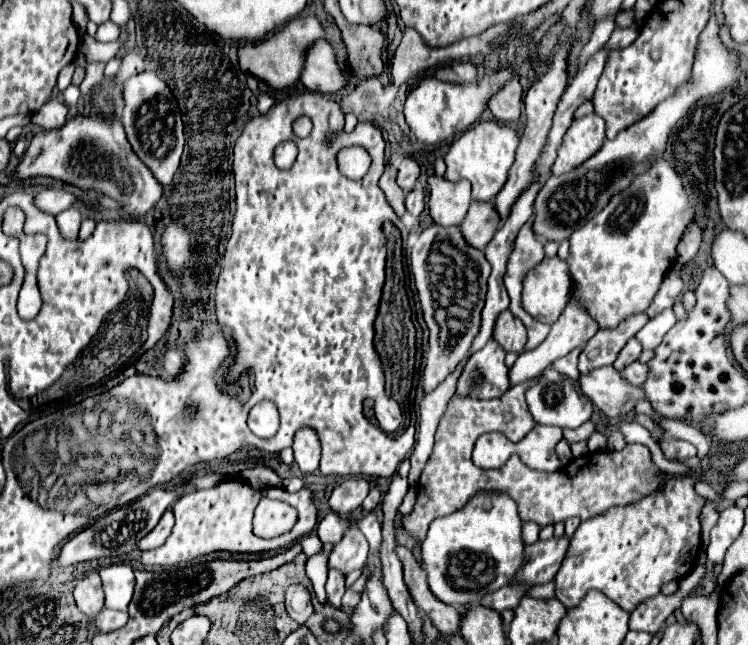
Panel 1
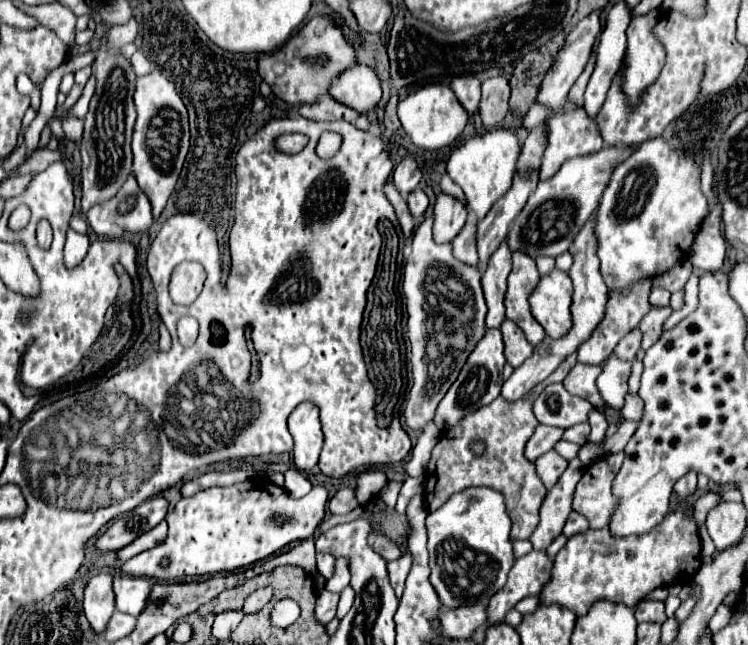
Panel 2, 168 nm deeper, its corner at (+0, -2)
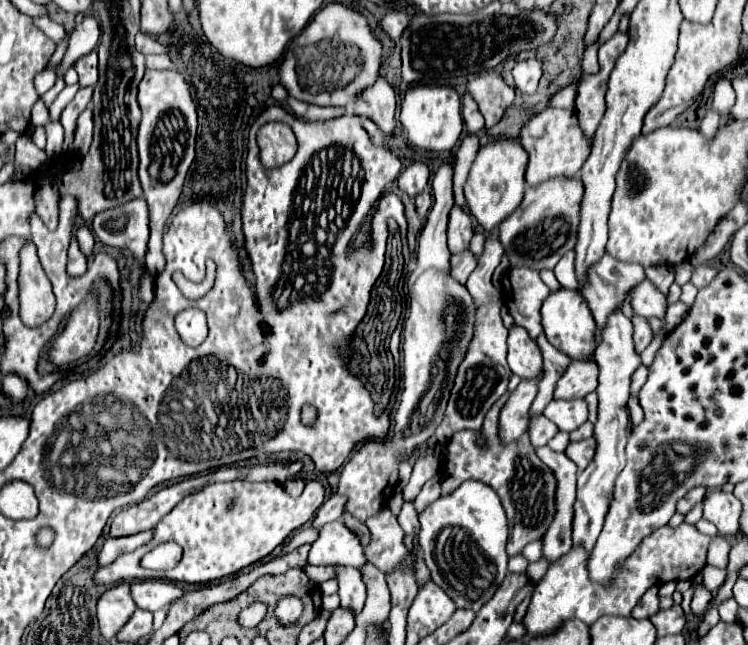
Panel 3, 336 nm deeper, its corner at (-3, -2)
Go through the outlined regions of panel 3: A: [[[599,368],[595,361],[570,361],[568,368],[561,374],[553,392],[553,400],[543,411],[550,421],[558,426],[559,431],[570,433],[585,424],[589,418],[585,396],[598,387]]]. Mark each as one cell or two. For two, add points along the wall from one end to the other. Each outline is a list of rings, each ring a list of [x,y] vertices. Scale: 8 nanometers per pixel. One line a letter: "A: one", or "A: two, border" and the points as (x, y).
A: two, border (553, 399), (579, 397), (584, 399)

